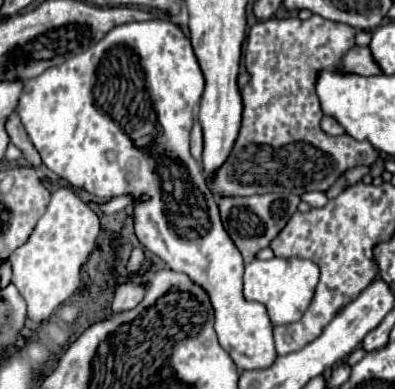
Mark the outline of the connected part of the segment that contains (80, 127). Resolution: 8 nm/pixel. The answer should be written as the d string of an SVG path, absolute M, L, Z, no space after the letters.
M166 18L130 24L112 28L86 52L28 80L16 112L20 114L32 144L40 152L42 162L72 186L84 188L98 198L126 194L148 194L152 198L148 202L136 202L134 226L138 240L152 254L160 256L170 270L188 274L210 294L210 302L216 310L214 330L218 342L230 354L234 364L240 370L264 370L276 360L272 322L262 304L246 302L242 296L242 256L220 222L216 198L208 190L198 162L190 156L188 138L194 124L192 112L204 90L198 58L190 38L178 24Z

